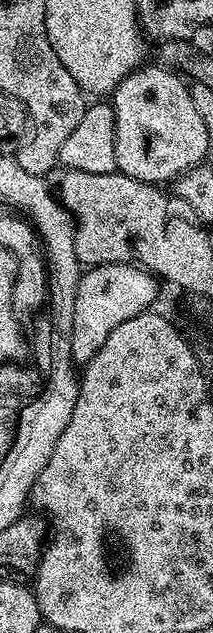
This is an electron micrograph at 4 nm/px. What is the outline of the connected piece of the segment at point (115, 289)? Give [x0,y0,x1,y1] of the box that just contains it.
[70,262,159,368]

